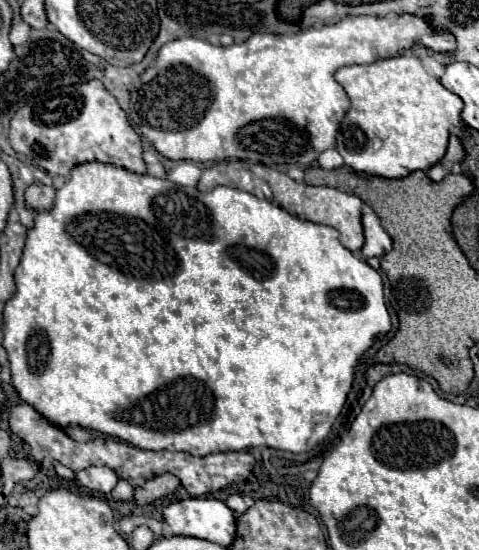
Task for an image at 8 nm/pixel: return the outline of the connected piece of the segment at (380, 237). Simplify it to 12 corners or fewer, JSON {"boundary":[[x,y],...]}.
{"boundary":[[364,208],[362,226],[366,242],[360,254],[382,258],[392,250],[392,238]]}

